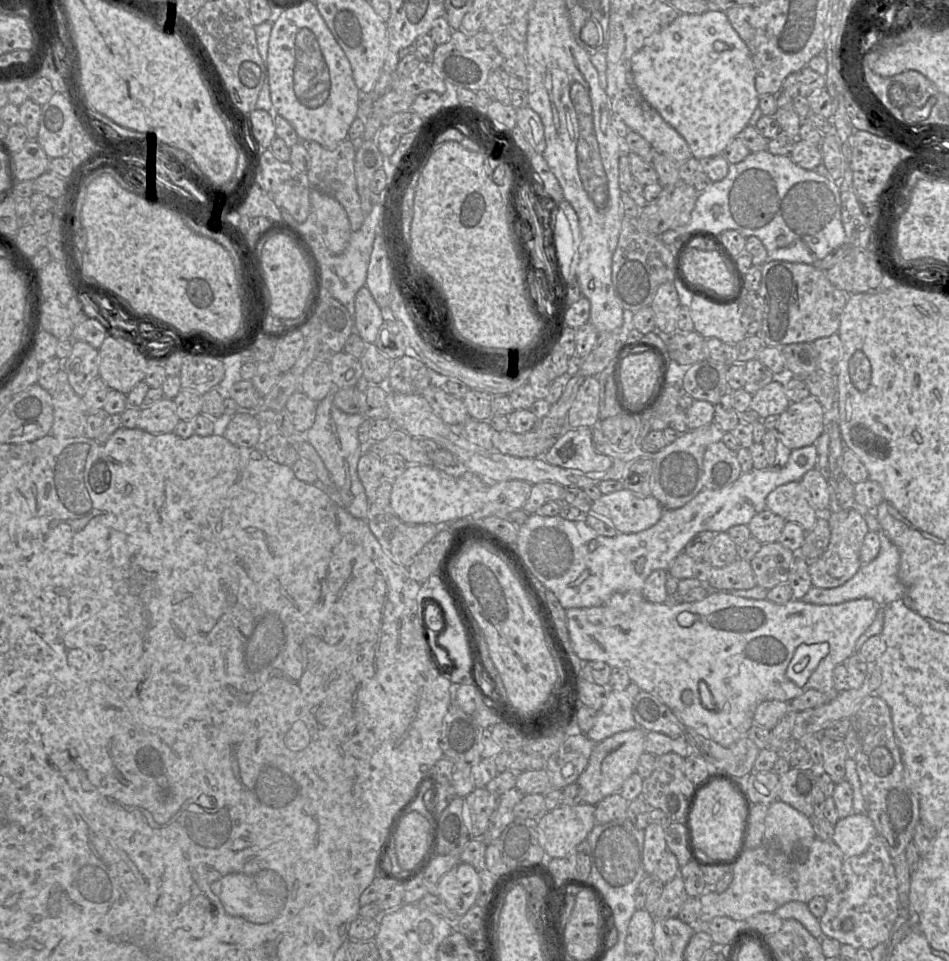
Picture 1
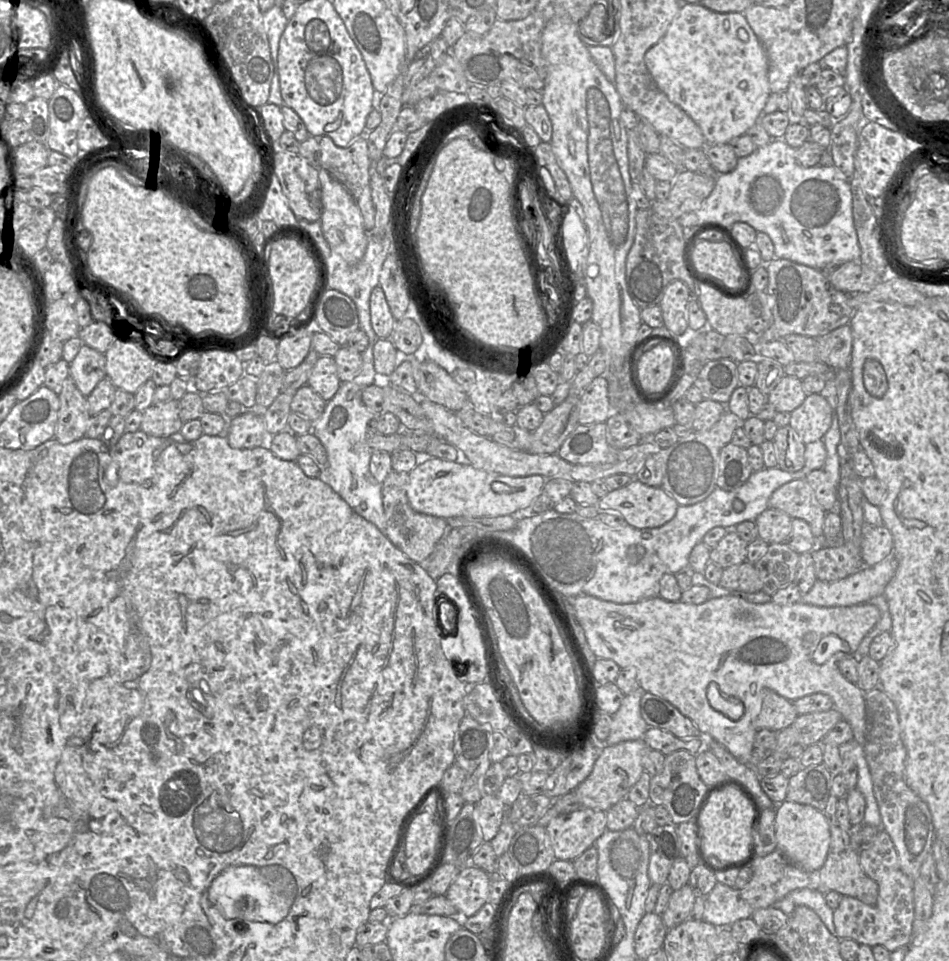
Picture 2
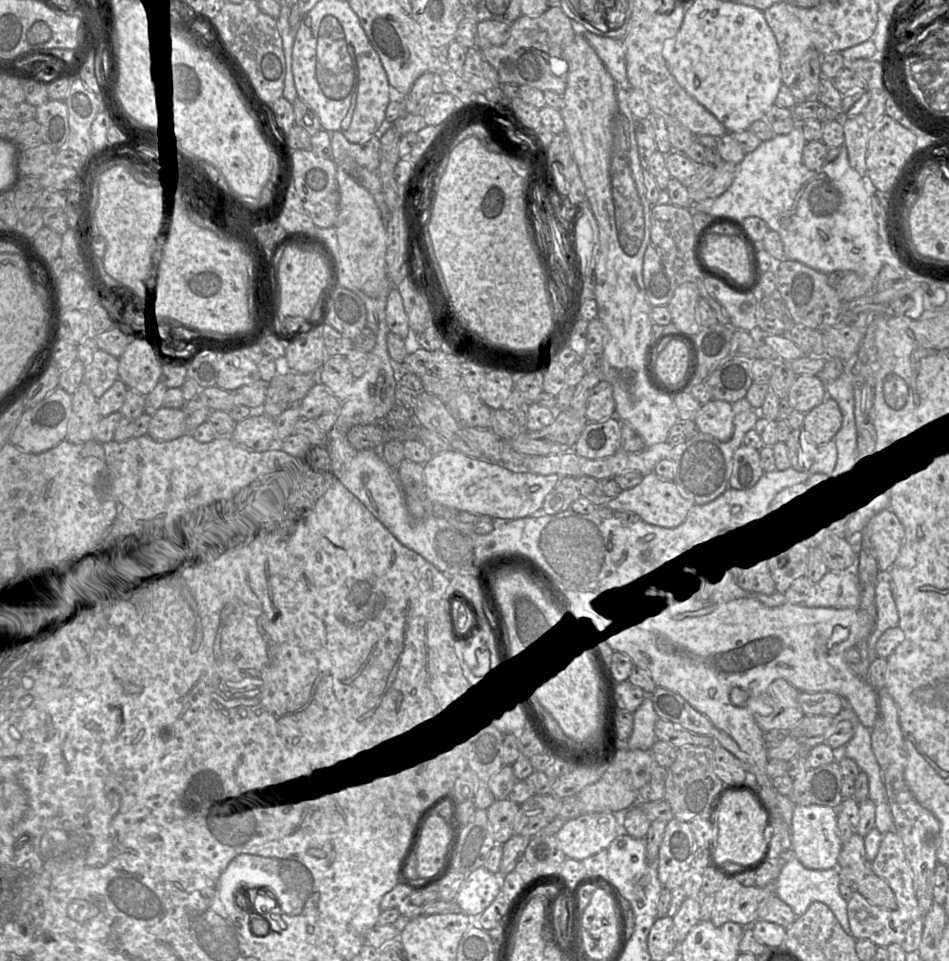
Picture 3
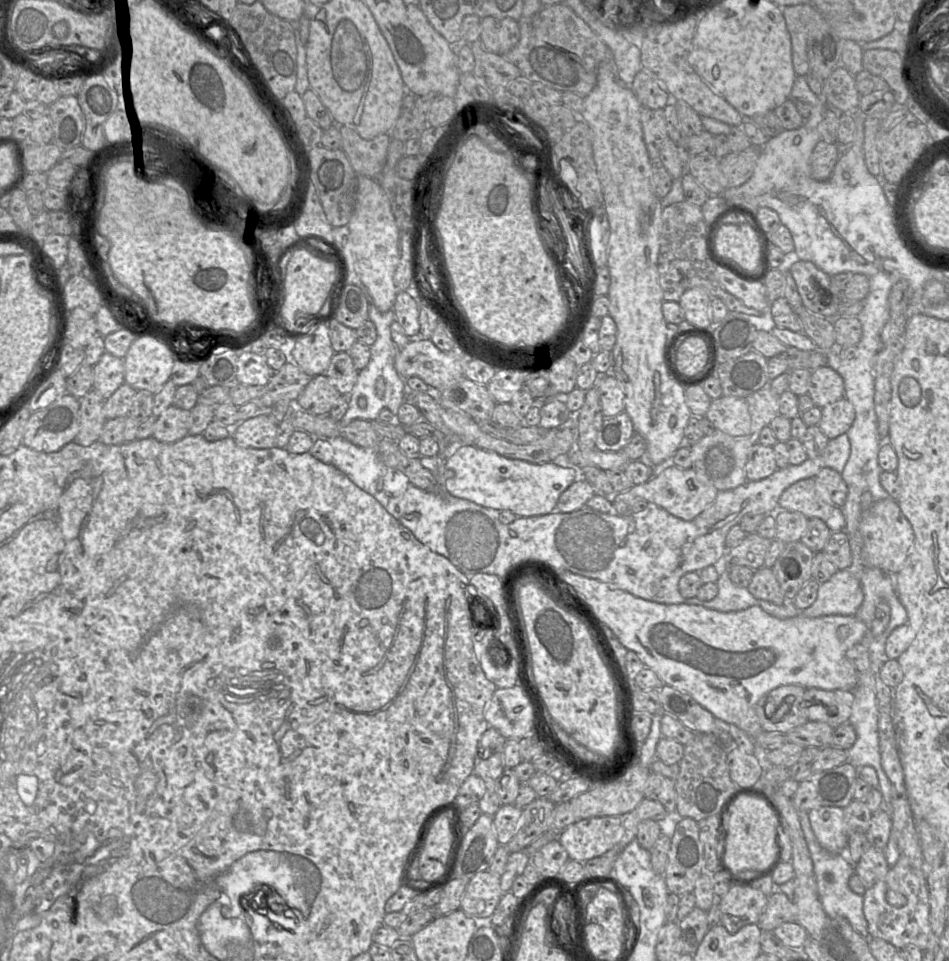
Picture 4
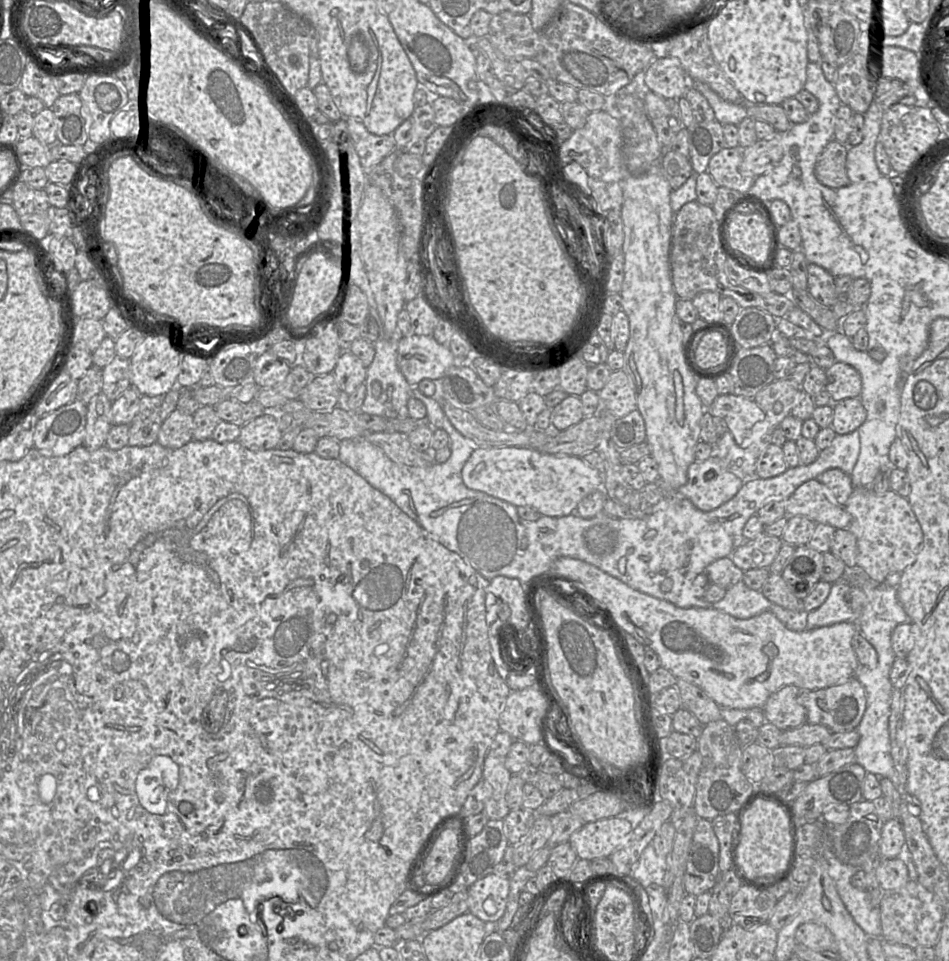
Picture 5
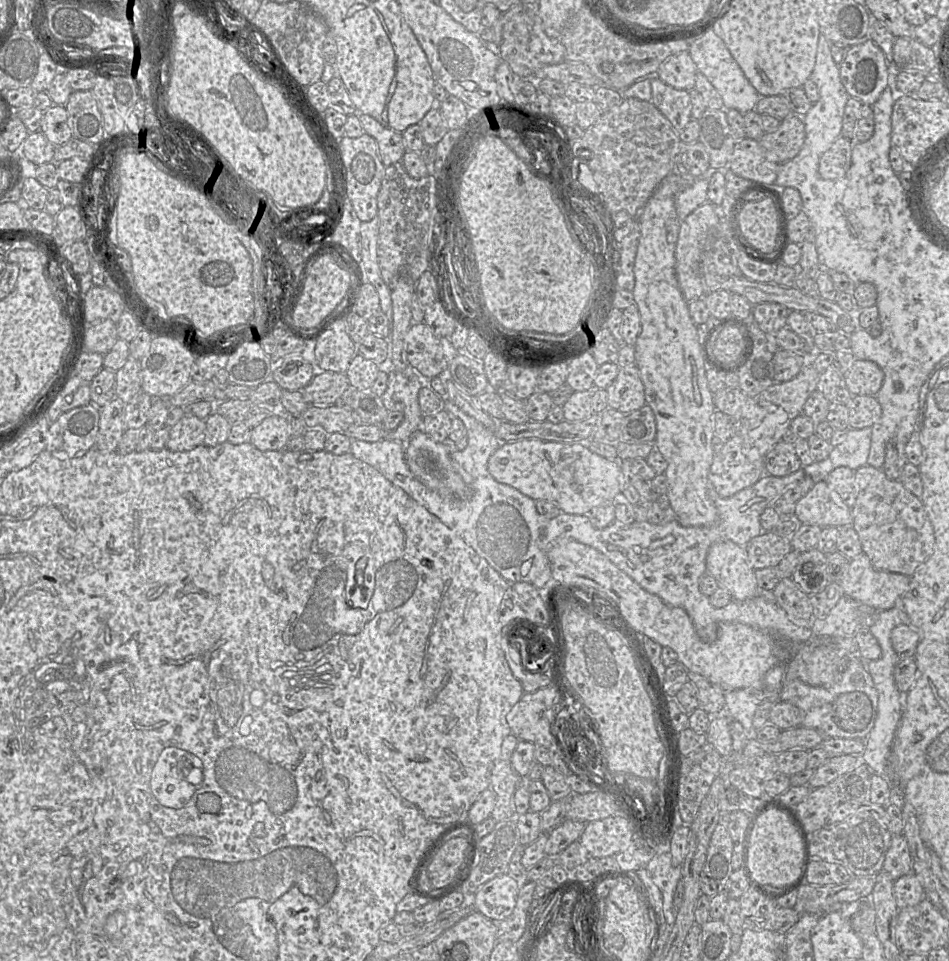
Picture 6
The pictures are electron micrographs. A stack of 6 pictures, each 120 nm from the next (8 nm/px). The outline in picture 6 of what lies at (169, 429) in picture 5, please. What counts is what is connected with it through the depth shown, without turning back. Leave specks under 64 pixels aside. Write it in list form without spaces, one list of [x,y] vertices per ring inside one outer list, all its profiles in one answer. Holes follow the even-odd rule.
[[[184,415],[169,430],[166,448],[174,452],[189,451],[202,445],[205,434],[205,420],[193,415]]]

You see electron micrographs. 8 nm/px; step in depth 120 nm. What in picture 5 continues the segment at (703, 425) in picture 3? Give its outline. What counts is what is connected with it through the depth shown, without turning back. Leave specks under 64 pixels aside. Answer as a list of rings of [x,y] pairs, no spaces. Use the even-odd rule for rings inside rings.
[[[734,394],[718,395],[707,410],[712,416],[726,423],[726,430],[742,445],[742,440],[755,425],[765,418],[765,413],[753,398]]]

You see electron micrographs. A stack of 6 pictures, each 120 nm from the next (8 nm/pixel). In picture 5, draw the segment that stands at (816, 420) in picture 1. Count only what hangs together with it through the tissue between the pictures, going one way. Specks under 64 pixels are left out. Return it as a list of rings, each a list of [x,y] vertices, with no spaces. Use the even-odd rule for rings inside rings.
[[[859,397],[847,398],[833,406],[831,428],[837,435],[857,430],[866,420],[867,412]]]

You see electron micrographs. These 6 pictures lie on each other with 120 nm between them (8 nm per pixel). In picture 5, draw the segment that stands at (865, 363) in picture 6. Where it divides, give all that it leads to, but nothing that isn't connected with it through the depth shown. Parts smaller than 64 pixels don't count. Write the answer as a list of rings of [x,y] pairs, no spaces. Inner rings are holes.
[[[836,361],[825,372],[827,377],[825,390],[835,403],[860,396],[861,375],[854,367]]]

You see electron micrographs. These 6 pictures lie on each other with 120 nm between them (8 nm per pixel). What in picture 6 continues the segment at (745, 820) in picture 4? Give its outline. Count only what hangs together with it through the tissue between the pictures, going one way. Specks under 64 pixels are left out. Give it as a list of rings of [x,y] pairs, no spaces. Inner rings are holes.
[[[771,808],[757,819],[750,836],[747,864],[754,880],[780,887],[790,888],[805,876],[808,866],[807,846],[785,812]]]

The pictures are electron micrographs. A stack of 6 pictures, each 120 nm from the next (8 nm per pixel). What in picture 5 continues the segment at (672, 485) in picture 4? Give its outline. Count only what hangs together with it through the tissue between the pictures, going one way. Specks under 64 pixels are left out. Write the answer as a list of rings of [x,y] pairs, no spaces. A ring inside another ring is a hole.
[[[709,457],[689,466],[687,482],[675,494],[688,499],[697,509],[707,512],[734,497],[744,482],[725,469],[720,459]]]

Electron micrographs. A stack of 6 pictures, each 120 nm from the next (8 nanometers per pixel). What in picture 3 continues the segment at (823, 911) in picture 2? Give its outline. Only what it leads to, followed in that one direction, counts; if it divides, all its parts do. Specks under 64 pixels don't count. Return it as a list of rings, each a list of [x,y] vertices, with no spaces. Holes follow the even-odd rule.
[[[784,851],[786,862],[775,881],[775,894],[786,904],[788,904],[796,916],[804,914],[811,903],[821,902],[826,904],[841,927],[848,933],[850,926],[847,915],[847,901],[841,896],[839,886],[841,884],[839,869],[831,868],[826,870],[816,870],[806,868],[791,852]]]

